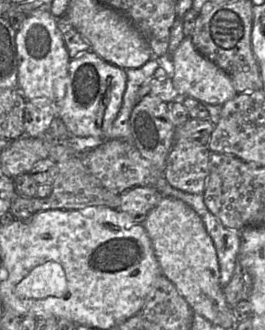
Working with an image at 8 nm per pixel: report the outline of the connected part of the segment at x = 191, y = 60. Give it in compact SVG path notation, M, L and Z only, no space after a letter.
M184 36L172 55L172 63L174 66L173 84L180 95L193 97L204 104L223 105L238 94L229 76L196 50L191 36Z

